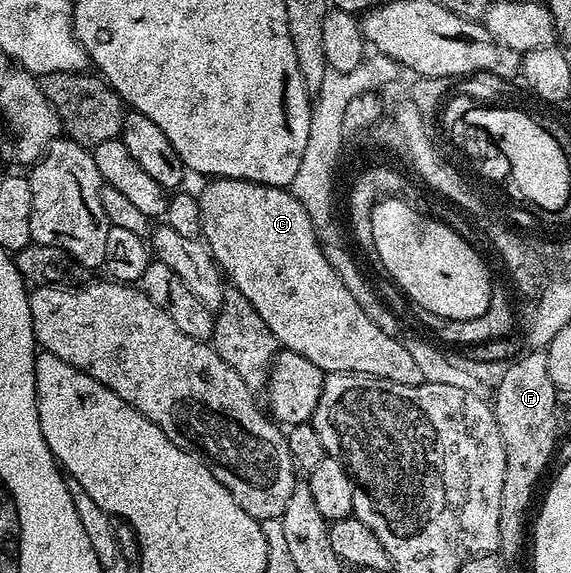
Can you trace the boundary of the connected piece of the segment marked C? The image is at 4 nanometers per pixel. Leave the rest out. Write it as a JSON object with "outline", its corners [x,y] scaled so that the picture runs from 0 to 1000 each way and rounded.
{"outline":[[[385,309],[370,312],[361,318],[356,337],[347,339],[349,360],[352,361],[352,382],[356,384],[356,412],[354,419],[361,422],[363,433],[368,435],[377,457],[384,464],[389,482],[399,492],[406,490],[406,497],[413,510],[422,517],[436,522],[436,529],[450,550],[457,550],[457,557],[464,557],[464,571],[471,571],[471,578],[478,578],[483,597],[496,609],[513,613],[520,620],[534,620],[534,627],[541,627],[541,634],[553,637],[557,644],[564,644],[567,653],[576,651],[637,651],[641,658],[665,658],[667,661],[681,661],[688,668],[709,668],[711,672],[737,672],[743,667],[739,654],[739,640],[736,625],[727,625],[709,604],[699,588],[683,588],[674,585],[674,578],[667,578],[667,571],[660,571],[660,564],[653,564],[653,557],[646,557],[646,550],[639,550],[639,543],[632,543],[632,536],[625,529],[625,522],[618,522],[618,515],[611,508],[611,501],[604,501],[604,494],[597,494],[597,480],[590,480],[590,473],[583,473],[583,466],[576,459],[567,429],[559,429],[559,414],[555,396],[541,382],[541,375],[534,368],[534,361],[527,361],[527,354],[501,328],[487,323],[454,323],[448,316],[415,316],[401,309]]]}

